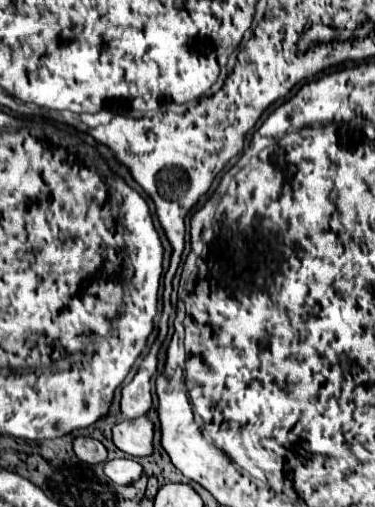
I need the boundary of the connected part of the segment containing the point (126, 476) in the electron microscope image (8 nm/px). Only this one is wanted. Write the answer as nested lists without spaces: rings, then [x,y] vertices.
[[[122,458],[122,460],[108,460],[104,464],[104,474],[120,486],[134,484],[142,476],[142,466],[132,460],[132,458]]]

